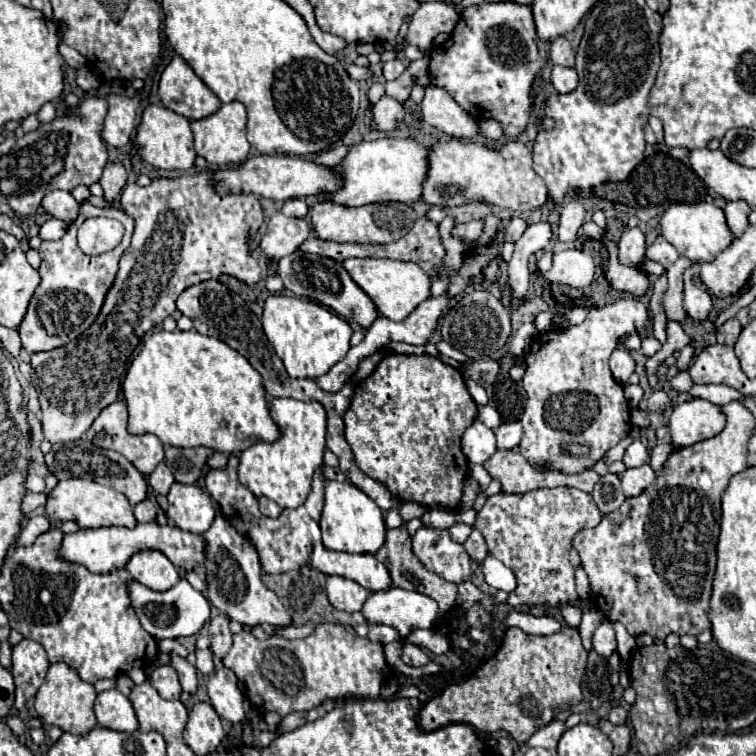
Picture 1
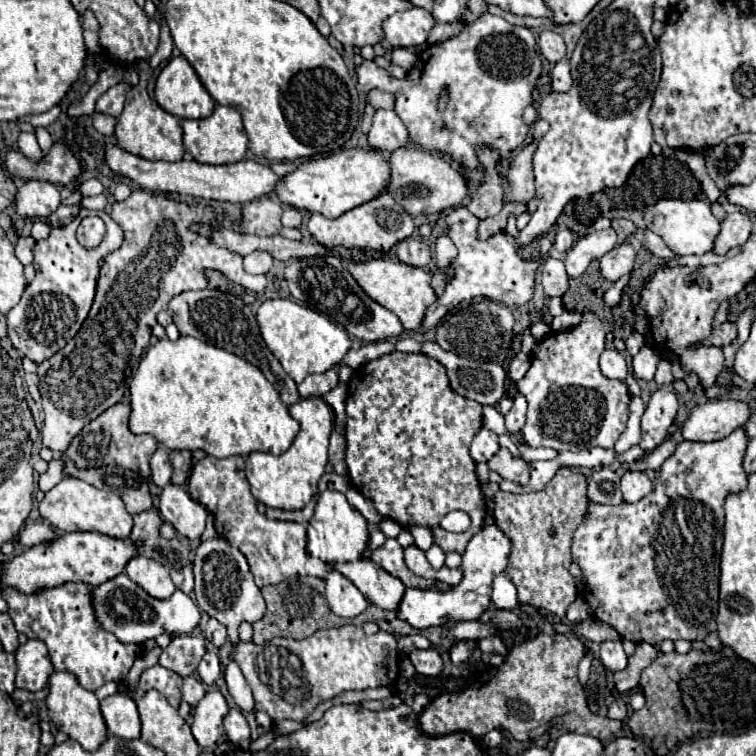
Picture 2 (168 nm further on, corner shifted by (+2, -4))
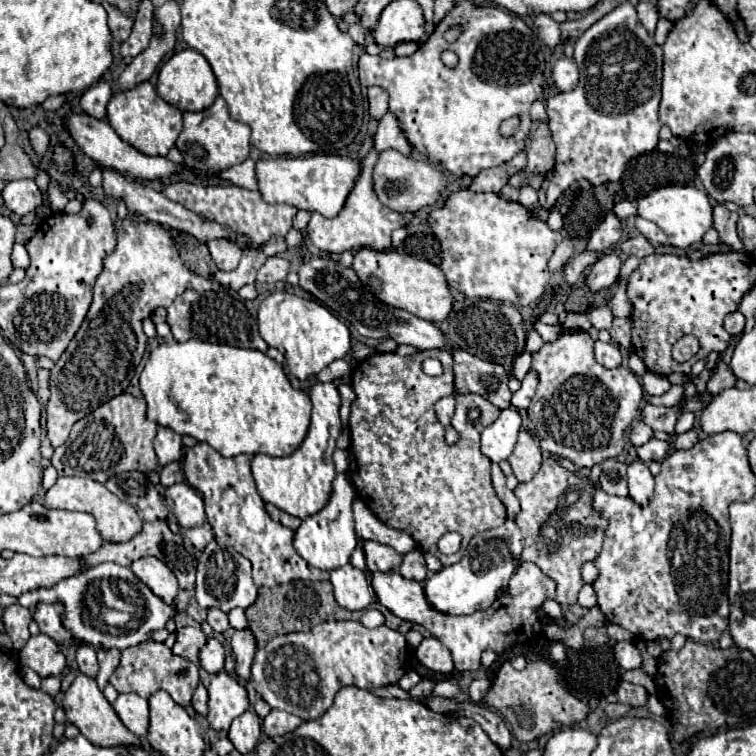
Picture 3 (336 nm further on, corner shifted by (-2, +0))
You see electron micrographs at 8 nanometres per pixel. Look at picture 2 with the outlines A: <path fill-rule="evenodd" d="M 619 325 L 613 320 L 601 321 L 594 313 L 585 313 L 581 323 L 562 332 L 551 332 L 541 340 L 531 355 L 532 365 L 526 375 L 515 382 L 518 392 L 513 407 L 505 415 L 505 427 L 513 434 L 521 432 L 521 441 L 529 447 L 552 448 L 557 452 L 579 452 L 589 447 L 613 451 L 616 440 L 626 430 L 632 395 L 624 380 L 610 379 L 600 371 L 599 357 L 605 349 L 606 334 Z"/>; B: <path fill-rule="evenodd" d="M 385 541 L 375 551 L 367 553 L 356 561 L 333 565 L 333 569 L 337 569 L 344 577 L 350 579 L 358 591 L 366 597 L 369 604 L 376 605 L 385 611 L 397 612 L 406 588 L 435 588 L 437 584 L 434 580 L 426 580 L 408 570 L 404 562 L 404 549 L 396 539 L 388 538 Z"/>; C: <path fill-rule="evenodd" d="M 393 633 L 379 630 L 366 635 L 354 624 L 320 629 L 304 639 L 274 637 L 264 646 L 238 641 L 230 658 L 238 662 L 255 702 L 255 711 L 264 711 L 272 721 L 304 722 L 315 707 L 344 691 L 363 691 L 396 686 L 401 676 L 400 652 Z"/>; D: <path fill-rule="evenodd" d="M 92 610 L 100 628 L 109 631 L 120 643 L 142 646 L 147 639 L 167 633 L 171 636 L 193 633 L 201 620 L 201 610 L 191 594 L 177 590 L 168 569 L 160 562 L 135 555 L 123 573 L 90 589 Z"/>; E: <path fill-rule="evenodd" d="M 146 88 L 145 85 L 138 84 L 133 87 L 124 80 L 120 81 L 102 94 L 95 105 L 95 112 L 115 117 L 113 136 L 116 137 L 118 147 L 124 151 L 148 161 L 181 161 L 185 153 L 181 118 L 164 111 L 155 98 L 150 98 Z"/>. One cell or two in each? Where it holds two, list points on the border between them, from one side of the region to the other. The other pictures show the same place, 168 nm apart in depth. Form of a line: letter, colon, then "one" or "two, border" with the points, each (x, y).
A: two, border (518, 392), (526, 400), (525, 421), (520, 429), (521, 431)
B: two, border (367, 553), (377, 565), (395, 576), (406, 587)
C: one
D: two, border (123, 572), (156, 598), (167, 599), (177, 590)
E: two, border (133, 88), (126, 94), (122, 109), (115, 117)

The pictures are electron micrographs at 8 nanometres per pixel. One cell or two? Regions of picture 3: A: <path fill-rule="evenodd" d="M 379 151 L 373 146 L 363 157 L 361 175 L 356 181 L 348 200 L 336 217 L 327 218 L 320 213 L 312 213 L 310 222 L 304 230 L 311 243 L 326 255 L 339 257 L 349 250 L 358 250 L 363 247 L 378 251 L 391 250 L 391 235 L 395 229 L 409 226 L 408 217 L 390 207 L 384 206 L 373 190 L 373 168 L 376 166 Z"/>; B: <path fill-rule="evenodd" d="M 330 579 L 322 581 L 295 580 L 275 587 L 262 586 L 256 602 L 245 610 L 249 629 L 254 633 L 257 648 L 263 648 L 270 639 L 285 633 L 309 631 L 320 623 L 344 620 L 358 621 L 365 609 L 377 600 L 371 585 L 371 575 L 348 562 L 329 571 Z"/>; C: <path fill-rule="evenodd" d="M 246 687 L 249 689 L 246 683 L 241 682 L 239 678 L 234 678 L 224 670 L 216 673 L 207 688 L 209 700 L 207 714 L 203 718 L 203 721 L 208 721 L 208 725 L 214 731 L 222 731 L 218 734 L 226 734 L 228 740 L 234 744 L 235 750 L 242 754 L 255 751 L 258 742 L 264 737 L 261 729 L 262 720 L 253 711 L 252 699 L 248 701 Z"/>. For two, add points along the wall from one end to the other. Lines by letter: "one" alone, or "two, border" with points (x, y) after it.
A: one
B: two, border (329, 579), (332, 596), (341, 606), (354, 611), (364, 610)
C: two, border (251, 707), (244, 710), (229, 725), (226, 733)

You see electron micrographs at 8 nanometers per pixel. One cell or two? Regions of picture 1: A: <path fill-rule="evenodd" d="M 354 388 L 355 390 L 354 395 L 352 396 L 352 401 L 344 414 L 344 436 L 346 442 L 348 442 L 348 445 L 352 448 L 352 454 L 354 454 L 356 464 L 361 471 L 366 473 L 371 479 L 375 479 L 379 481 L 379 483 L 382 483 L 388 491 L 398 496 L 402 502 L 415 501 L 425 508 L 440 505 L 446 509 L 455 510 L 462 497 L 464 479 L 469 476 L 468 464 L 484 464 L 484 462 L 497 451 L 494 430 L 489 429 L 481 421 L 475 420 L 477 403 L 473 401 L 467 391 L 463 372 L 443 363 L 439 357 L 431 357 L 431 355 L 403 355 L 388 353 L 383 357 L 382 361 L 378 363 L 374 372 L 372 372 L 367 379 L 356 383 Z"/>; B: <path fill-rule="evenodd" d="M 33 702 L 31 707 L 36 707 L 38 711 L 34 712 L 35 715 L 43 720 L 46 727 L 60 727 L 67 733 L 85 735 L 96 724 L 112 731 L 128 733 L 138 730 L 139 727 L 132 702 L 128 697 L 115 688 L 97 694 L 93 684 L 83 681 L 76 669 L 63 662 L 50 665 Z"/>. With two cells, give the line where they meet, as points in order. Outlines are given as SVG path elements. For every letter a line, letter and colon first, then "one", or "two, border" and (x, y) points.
A: two, border (474, 419), (460, 437), (461, 451), (469, 462)
B: two, border (97, 694), (92, 706), (97, 723)

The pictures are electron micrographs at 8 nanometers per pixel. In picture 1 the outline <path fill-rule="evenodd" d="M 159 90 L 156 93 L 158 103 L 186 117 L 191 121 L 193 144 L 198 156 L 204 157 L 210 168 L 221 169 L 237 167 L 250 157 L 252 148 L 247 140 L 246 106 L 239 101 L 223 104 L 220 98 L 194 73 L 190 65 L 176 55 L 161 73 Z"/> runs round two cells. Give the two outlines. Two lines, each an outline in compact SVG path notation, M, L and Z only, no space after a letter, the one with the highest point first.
M179 55L170 60L161 74L159 90L155 94L160 97L158 103L189 121L209 117L222 106L220 98Z
M239 101L222 104L218 111L204 119L191 122L193 144L198 156L204 157L210 168L237 167L250 157L252 148L247 140L246 106Z

